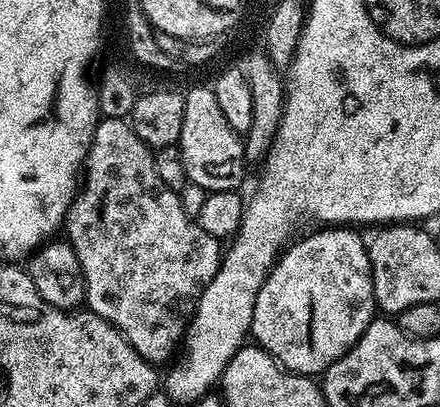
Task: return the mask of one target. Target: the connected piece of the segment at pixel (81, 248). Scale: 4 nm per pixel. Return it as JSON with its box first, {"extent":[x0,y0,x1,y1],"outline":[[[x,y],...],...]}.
{"extent":[64,119,224,366],"outline":[[[99,119],[94,137],[90,143],[90,149],[86,155],[84,179],[81,181],[80,191],[75,195],[74,201],[70,204],[70,209],[66,212],[64,236],[76,250],[76,258],[80,258],[80,266],[86,283],[85,307],[100,318],[104,318],[112,327],[118,329],[123,338],[134,347],[136,354],[140,354],[149,364],[162,366],[162,363],[170,355],[173,357],[183,343],[186,327],[190,324],[190,317],[193,316],[194,310],[198,306],[198,299],[202,297],[208,282],[212,282],[212,278],[218,273],[218,267],[222,265],[224,248],[216,237],[208,234],[200,227],[195,217],[184,214],[181,195],[175,189],[164,186],[164,182],[160,182],[160,174],[156,174],[154,152],[137,136],[133,126],[125,119]]]}

